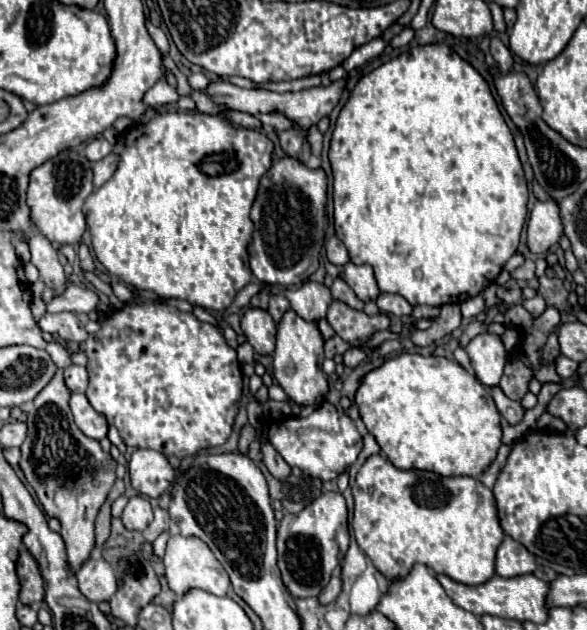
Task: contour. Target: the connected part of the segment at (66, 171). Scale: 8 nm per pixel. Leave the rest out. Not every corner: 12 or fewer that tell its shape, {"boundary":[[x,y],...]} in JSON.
{"boundary":[[64,150],[30,174],[30,222],[78,244],[92,164]]}

